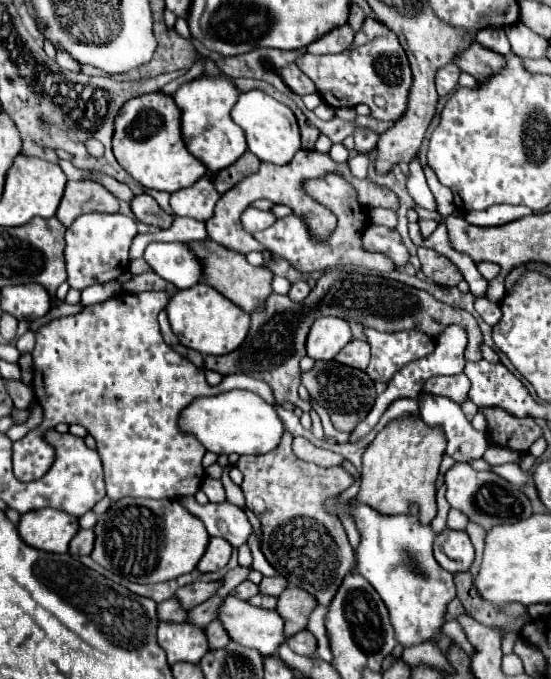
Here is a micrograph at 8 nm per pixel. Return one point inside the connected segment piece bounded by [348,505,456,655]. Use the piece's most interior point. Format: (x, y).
(395, 556)

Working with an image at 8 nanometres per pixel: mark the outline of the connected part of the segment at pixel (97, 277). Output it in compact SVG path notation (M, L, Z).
M86 213L80 215L66 229L66 269L68 269L68 285L74 289L86 289L94 283L108 283L122 273L128 271L128 249L132 239L136 237L136 221L122 213L106 215L106 213Z

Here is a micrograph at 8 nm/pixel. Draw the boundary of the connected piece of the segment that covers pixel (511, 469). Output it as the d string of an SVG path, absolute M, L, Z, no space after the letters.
M507 463L499 466L492 466L492 471L506 479L509 483L516 484L521 487L524 484L529 484L531 472L523 471L516 463Z

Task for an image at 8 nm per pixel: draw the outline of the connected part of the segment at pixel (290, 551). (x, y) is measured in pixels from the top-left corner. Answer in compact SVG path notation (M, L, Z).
M284 433L280 445L266 455L242 455L236 461L236 467L244 475L244 481L240 487L246 497L246 507L252 509L262 523L264 557L292 587L300 587L300 589L308 591L320 605L328 607L330 601L334 599L338 587L342 585L342 579L350 573L350 569L354 565L354 551L348 543L348 537L346 537L346 531L344 531L340 519L334 513L330 513L324 507L324 503L326 503L326 499L336 497L342 491L346 491L354 483L354 475L342 467L324 469L314 463L300 461L292 451L290 433Z

